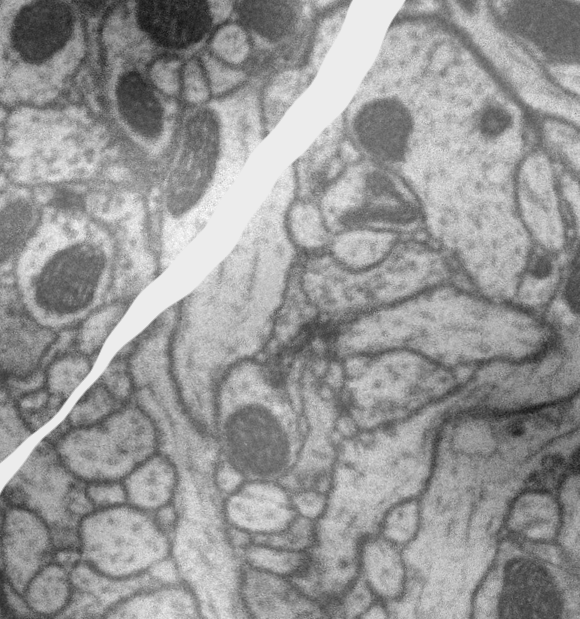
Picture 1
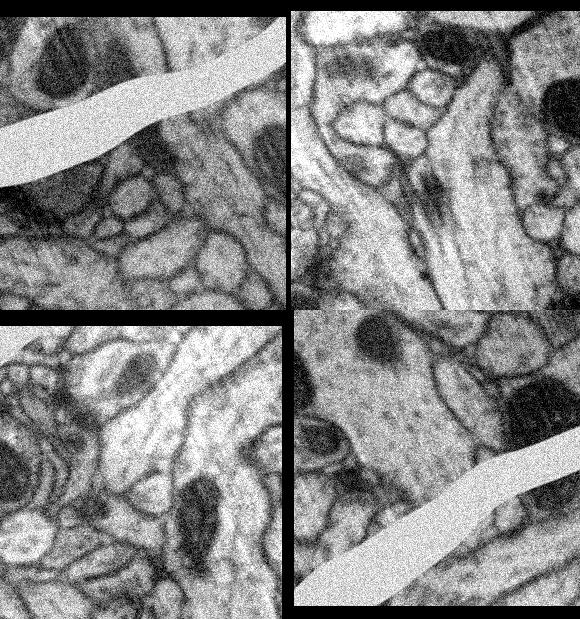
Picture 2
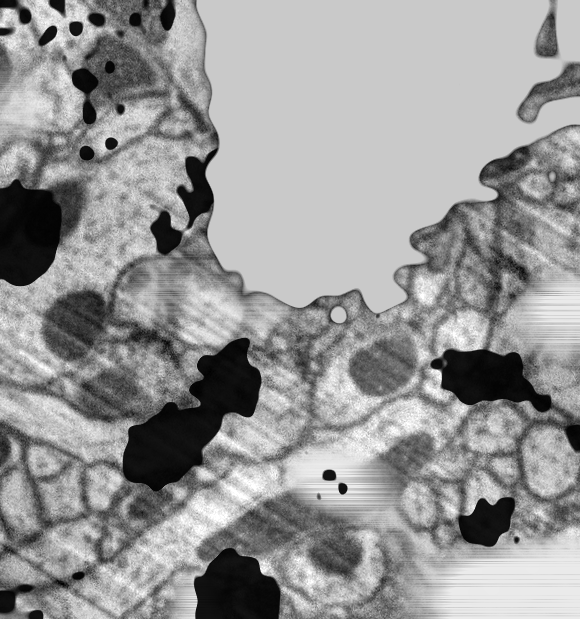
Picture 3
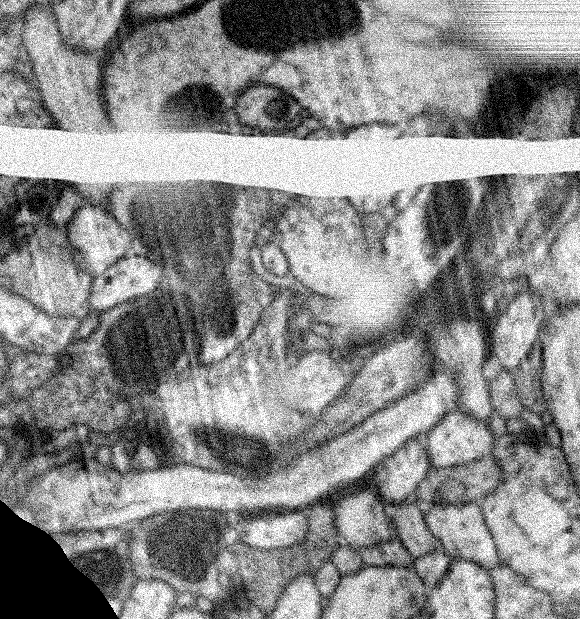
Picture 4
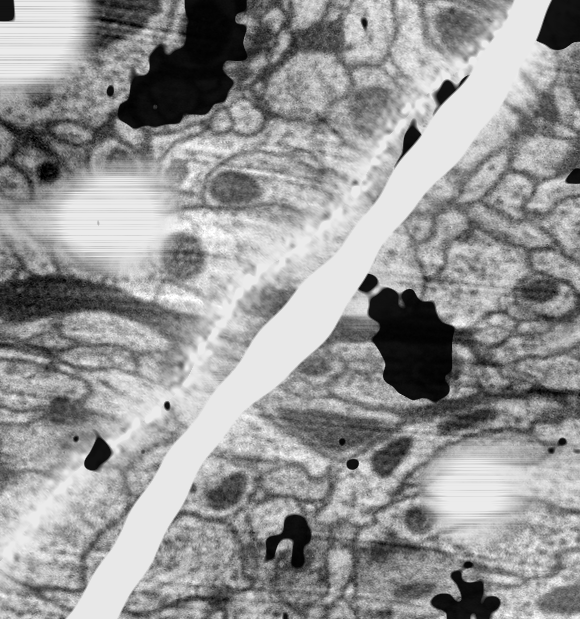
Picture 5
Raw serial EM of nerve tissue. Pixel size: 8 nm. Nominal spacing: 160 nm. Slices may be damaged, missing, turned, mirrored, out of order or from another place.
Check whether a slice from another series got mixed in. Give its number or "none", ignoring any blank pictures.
5

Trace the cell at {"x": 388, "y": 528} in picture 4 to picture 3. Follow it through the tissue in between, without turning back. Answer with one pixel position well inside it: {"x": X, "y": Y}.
{"x": 418, "y": 500}

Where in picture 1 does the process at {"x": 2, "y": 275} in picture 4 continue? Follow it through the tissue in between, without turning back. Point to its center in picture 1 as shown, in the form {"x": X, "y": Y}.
{"x": 219, "y": 78}

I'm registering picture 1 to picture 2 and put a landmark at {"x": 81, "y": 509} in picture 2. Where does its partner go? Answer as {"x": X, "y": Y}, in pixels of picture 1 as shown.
{"x": 320, "y": 504}

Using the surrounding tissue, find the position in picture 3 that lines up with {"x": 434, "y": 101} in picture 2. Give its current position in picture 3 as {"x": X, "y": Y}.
{"x": 58, "y": 463}

